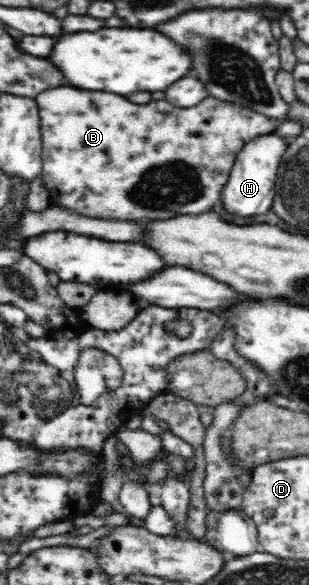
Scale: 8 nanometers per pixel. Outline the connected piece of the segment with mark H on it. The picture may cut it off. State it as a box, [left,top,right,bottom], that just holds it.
[220,133,288,217]

